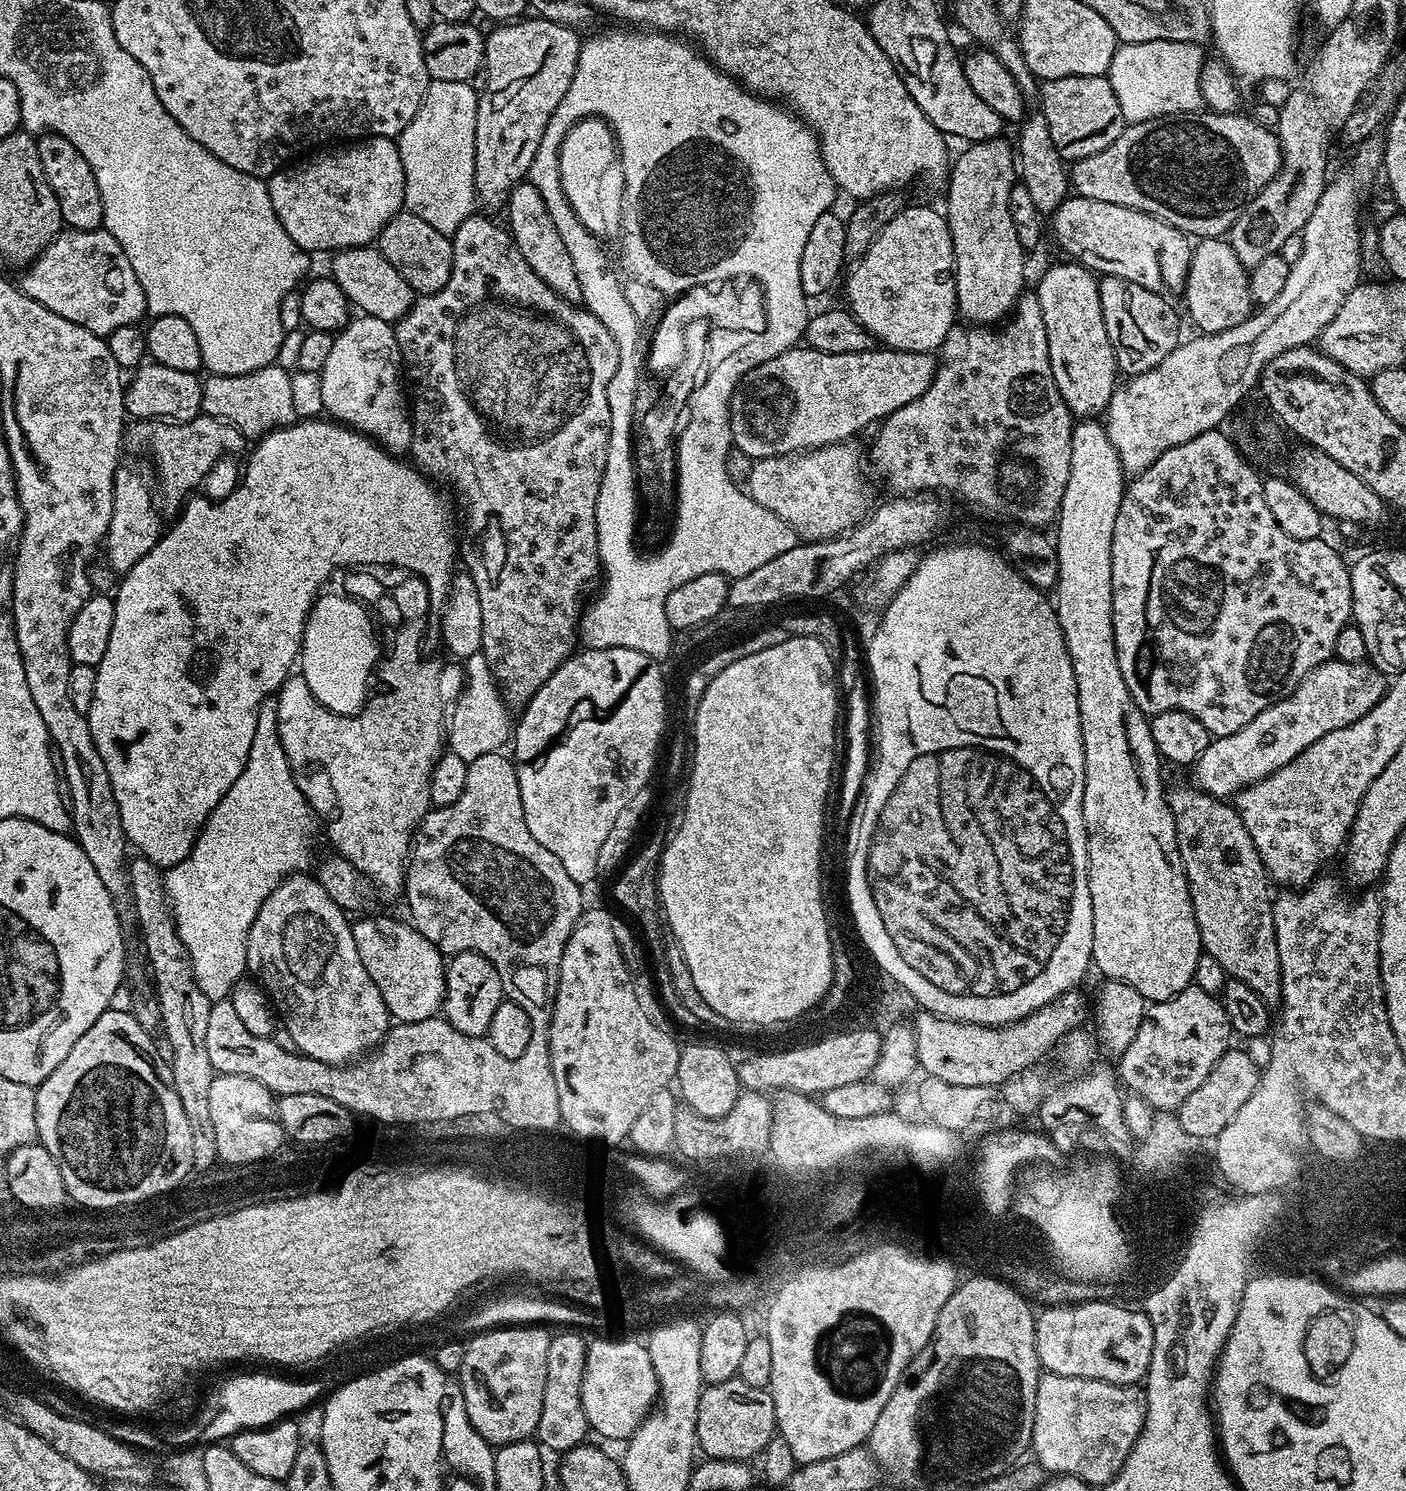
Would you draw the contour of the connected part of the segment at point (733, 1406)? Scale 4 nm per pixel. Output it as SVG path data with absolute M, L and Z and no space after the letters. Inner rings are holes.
M739 1378L705 1387L698 1398L696 1443L705 1457L714 1460L751 1461L777 1435L774 1402L768 1388L750 1386Z

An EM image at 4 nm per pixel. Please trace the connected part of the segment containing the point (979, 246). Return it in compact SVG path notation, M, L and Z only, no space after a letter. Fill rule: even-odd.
M1004 138L977 140L965 148L968 149L957 160L955 157L951 161L946 181L946 189L948 188L946 219L952 235L956 263L956 311L969 325L992 326L1003 321L1015 309L1017 300L1026 288L1024 285L1026 250L1022 242L1018 242L1018 234L1014 230L1010 214L1010 190L1018 183L1018 160L1014 155L1013 145L1011 148Z

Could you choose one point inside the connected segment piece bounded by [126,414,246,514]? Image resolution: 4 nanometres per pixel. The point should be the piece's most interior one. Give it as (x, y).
(184, 453)

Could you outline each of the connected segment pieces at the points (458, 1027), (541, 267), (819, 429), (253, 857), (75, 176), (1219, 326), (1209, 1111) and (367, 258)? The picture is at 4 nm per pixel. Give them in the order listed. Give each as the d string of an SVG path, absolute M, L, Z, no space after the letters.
M460 952L447 961L444 976L442 1016L452 1027L453 1033L461 1036L487 1037L490 1018L494 1018L494 1010L498 1010L498 1006L506 999L502 978L498 978L498 970L482 954Z
M516 184L508 196L507 212L506 227L512 233L512 240L518 246L522 258L526 258L530 270L534 270L534 274L538 274L538 278L542 278L542 282L546 282L559 296L573 302L579 301L582 297L582 286L578 282L578 273L574 271L574 261L558 234L558 226L554 226L554 218L550 218L550 210L546 210L542 194L538 194L533 184Z
M797 346L770 358L770 362L762 362L754 366L744 375L736 386L736 393L732 395L732 405L730 406L730 430L732 431L732 443L735 451L746 454L753 462L771 456L790 456L797 452L807 452L813 448L821 448L827 444L842 444L856 438L863 428L868 428L872 423L883 421L885 416L898 411L906 402L914 402L926 390L932 381L932 375L936 373L938 360L931 352L900 352L897 348L877 347L870 352L851 352L850 354L826 354L816 348L807 346Z
M269 698L264 700L260 709L256 711L254 742L250 742L250 754L248 755L248 761L242 770L242 774L238 774L238 778L234 781L234 786L230 786L230 790L226 790L226 794L218 802L218 806L214 806L214 810L208 816L208 823L204 825L204 831L200 833L199 838L194 842L194 846L187 858L163 873L164 888L168 892L168 902L172 905L172 915L176 917L178 934L190 954L194 978L201 990L213 1002L225 999L231 993L233 986L242 979L242 972L239 972L239 968L244 970L248 967L248 959L246 958L248 935L250 934L250 926L254 922L254 918L258 914L262 902L266 898L270 898L273 890L287 876L303 873L307 869L304 867L307 866L308 859L312 856L312 808L308 805L308 800L304 797L303 790L296 785L296 780L292 775L294 775L294 769L286 758L286 750L282 750L282 738L278 738L278 706L275 699Z
M45 131L36 141L38 158L42 158L42 170L58 198L58 206L62 210L62 218L68 228L78 230L94 230L104 223L102 210L102 194L98 190L98 178L94 178L94 170L82 154L62 134Z
M1200 238L1195 241L1182 299L1184 299L1185 306L1188 307L1189 318L1200 327L1197 329L1201 333L1230 330L1230 326L1238 326L1238 322L1246 322L1246 318L1253 315L1254 301L1250 294L1248 274L1249 269L1245 268L1242 262L1238 262L1238 254L1234 254L1234 250L1227 239Z
M1236 1046L1229 1047L1228 1051L1218 1058L1216 1065L1206 1074L1202 1086L1190 1094L1180 1104L1178 1115L1182 1128L1189 1134L1196 1134L1199 1137L1215 1137L1238 1114L1238 1110L1254 1094L1254 1090L1260 1081L1261 1065L1255 1064L1244 1052L1239 1052Z
M376 246L345 248L335 253L331 260L331 279L338 282L338 286L346 294L349 305L353 309L360 308L356 310L363 315L382 318L389 322L402 319L412 309L414 293L410 284Z

